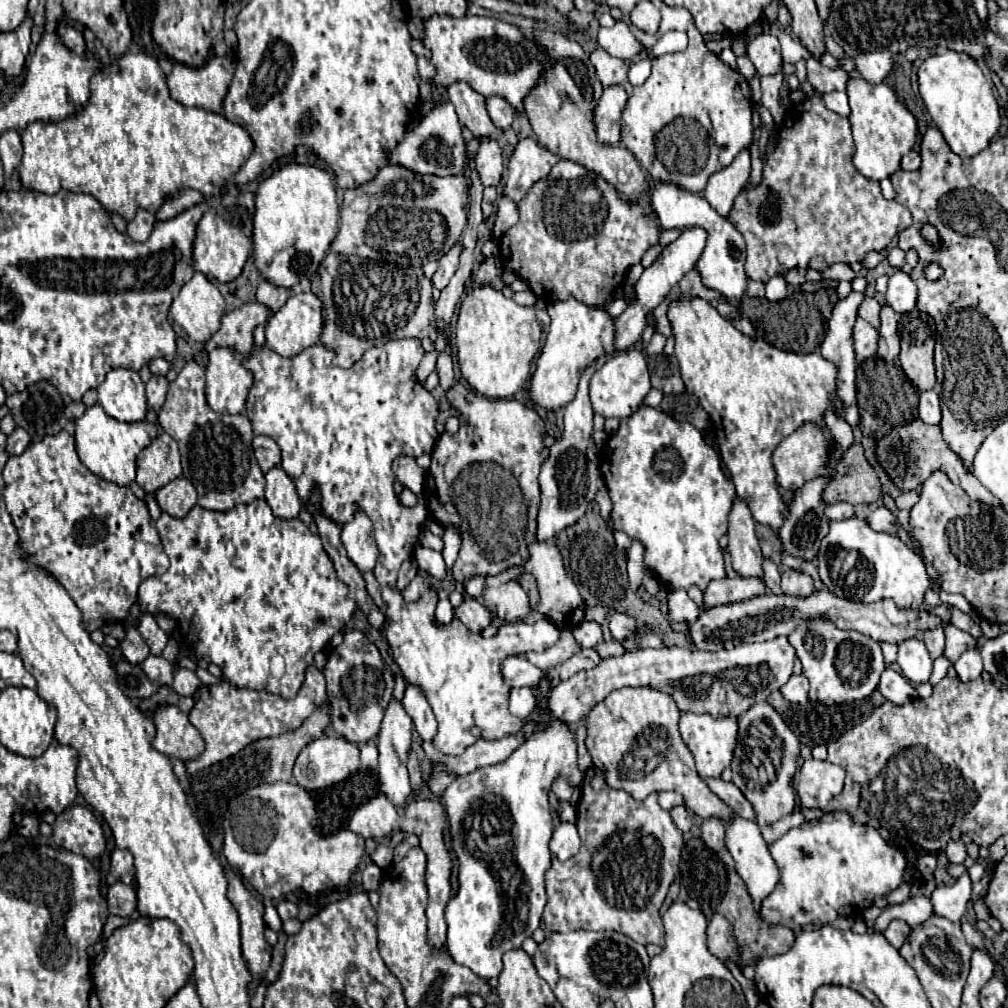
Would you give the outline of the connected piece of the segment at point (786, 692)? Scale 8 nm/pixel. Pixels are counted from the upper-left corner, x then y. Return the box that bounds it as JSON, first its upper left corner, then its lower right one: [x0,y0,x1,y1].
[781,675,809,705]

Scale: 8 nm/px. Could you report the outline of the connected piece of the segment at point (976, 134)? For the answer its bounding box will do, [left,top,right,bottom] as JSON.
[919,51,999,157]

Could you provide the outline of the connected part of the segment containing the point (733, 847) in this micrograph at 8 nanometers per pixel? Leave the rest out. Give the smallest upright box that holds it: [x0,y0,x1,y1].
[725,815,779,907]

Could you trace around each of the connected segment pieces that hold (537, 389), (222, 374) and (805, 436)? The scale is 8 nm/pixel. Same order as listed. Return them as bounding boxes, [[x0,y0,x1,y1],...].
[[527,299,613,411],[207,347,253,413],[773,423,833,491]]

